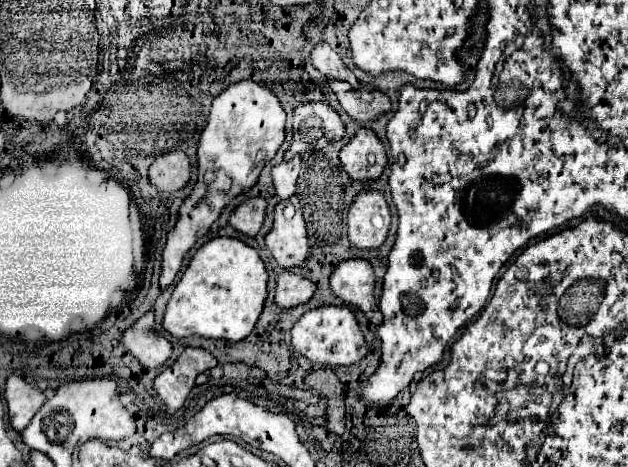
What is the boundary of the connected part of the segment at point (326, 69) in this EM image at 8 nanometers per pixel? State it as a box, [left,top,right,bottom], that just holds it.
[311,42,359,90]

